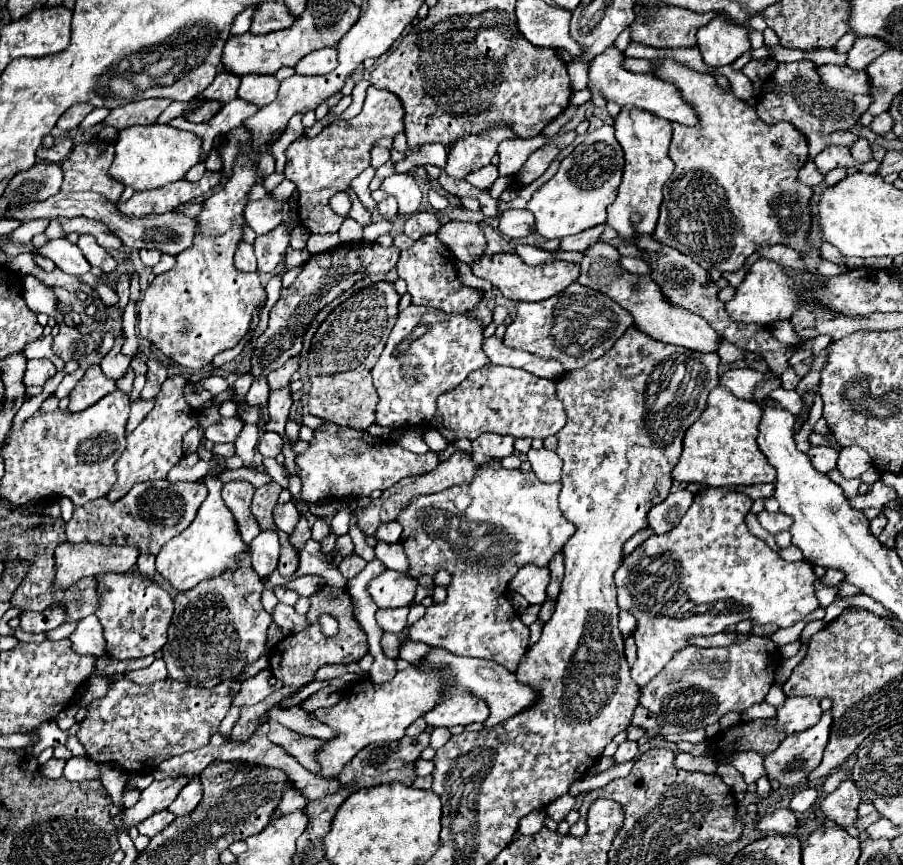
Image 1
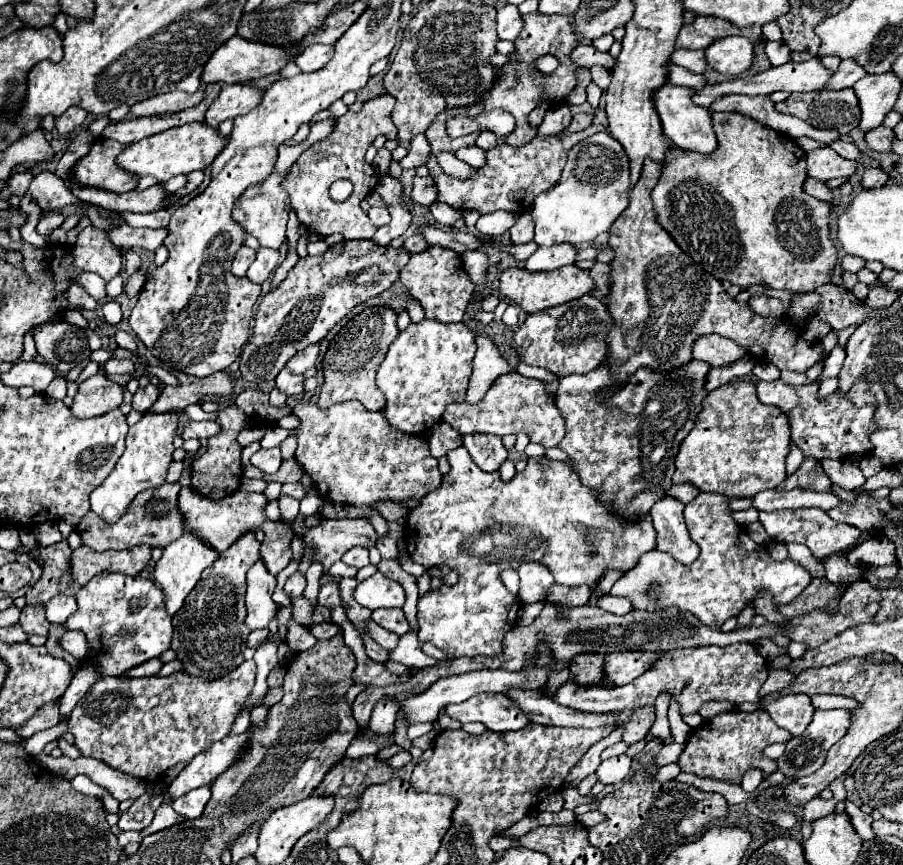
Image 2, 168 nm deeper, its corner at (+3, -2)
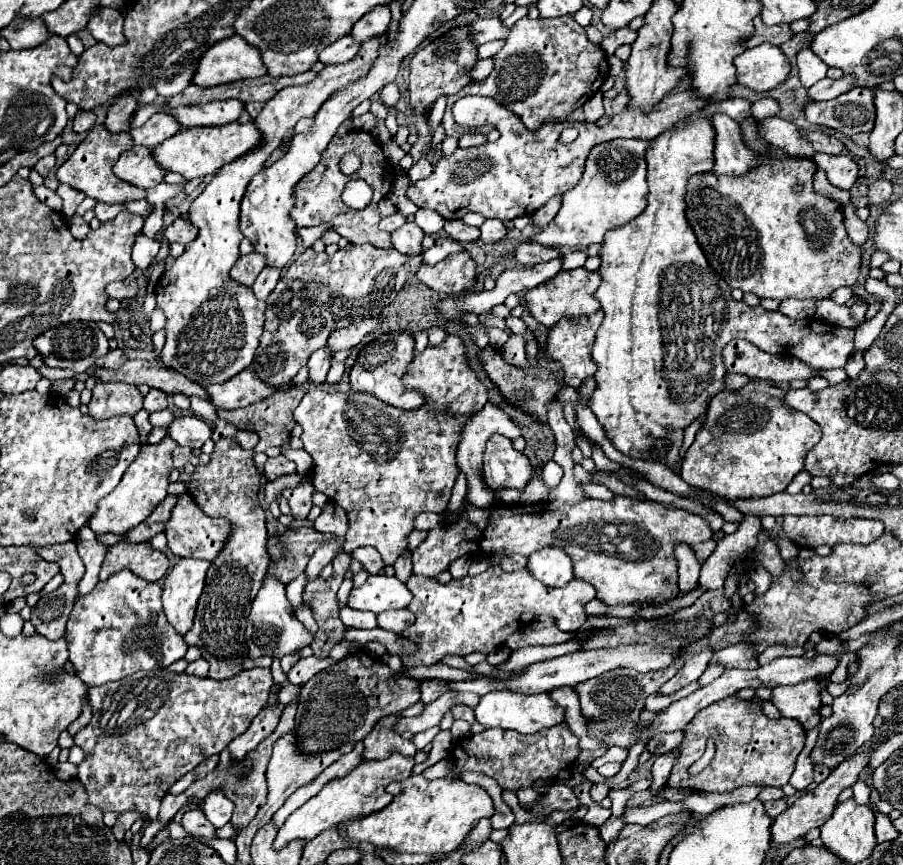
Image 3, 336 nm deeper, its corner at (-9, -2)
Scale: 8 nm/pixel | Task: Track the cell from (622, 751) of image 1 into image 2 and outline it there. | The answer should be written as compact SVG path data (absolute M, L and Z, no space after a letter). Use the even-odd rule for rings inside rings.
M618 755L618 757L606 759L606 761L600 763L600 767L596 771L598 773L598 781L604 783L604 785L620 783L630 773L630 765L632 765L632 759L628 755Z

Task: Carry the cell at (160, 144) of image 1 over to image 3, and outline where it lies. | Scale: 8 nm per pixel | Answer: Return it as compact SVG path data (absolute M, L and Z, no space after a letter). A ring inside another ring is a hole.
M254 121L248 123L228 123L220 127L194 127L194 129L182 129L172 139L166 139L154 149L154 159L162 163L164 169L180 173L184 179L196 179L214 175L218 169L222 169L226 163L236 161L238 157L250 153L264 141L262 133L256 129Z

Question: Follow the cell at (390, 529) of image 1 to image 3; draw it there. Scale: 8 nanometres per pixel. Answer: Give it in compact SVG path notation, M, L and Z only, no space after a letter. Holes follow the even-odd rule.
M406 551L406 553L396 561L394 569L396 569L396 577L398 577L402 583L408 581L408 577L412 575L412 559L410 559L410 551Z

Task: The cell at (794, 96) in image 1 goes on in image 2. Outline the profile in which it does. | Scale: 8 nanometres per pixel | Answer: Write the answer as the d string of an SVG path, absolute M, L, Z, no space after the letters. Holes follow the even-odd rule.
M854 89L842 91L814 91L792 93L786 101L776 103L774 109L782 115L794 115L818 129L834 129L840 135L850 133L860 119L858 99Z

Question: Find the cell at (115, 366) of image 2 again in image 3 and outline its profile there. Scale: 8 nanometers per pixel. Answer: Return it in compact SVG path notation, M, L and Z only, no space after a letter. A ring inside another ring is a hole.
M114 349L114 351L106 353L104 357L96 359L96 365L106 367L106 369L120 369L124 365L124 361L126 361L126 355L120 349Z

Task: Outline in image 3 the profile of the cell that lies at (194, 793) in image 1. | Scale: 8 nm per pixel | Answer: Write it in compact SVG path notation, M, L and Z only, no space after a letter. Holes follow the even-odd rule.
M214 791L212 795L206 797L202 811L206 813L208 821L218 829L218 827L224 827L230 821L232 811L234 811L234 803L224 793Z

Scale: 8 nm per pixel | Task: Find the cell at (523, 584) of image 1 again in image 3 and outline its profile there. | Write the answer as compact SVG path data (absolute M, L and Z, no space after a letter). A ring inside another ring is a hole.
M544 547L528 557L528 569L546 587L564 587L572 577L572 559L560 547Z

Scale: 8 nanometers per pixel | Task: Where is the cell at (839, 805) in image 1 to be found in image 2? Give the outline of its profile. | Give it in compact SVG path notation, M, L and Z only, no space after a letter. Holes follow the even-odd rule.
M844 801L846 803L846 813L850 815L850 821L852 821L852 827L856 829L856 833L860 835L860 839L874 839L874 831L870 827L872 823L872 817L862 813L860 807L856 807L852 801Z

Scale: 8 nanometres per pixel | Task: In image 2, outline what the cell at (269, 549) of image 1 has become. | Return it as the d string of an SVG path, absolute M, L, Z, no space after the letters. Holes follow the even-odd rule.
M258 559L248 571L248 591L246 591L246 623L250 629L268 627L268 621L276 613L276 605L272 601L272 591L276 587L276 577L268 573L264 561Z

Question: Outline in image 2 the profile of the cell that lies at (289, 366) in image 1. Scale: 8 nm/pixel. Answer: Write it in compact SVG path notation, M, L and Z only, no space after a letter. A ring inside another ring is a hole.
M312 345L312 347L304 349L304 351L298 351L292 359L288 359L286 369L290 373L294 373L294 375L302 375L302 373L306 373L314 365L316 357L318 357L318 345Z

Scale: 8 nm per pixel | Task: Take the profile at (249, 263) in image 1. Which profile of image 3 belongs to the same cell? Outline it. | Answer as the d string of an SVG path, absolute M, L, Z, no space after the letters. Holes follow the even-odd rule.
M254 253L242 255L242 257L234 263L234 267L230 269L230 277L232 277L236 283L244 285L244 287L252 287L252 283L256 281L258 273L260 273L264 267L266 267L264 255L254 255Z

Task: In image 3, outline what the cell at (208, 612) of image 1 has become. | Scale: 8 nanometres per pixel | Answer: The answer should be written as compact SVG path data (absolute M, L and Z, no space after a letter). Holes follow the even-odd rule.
M220 439L208 465L196 467L194 473L180 475L188 495L194 497L204 515L222 517L232 527L220 555L210 563L206 573L206 587L200 595L194 627L188 631L188 635L184 635L188 645L200 647L202 657L210 663L208 677L216 681L230 679L240 673L242 663L248 659L248 651L244 651L248 607L252 605L270 563L270 555L266 551L266 521L258 503L260 473L252 461L252 455L254 451L244 451L234 439Z

